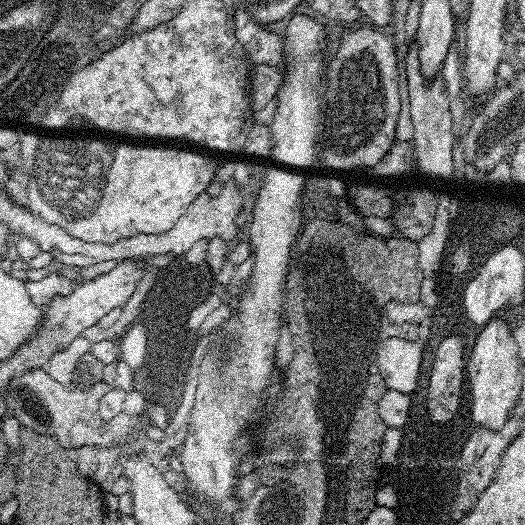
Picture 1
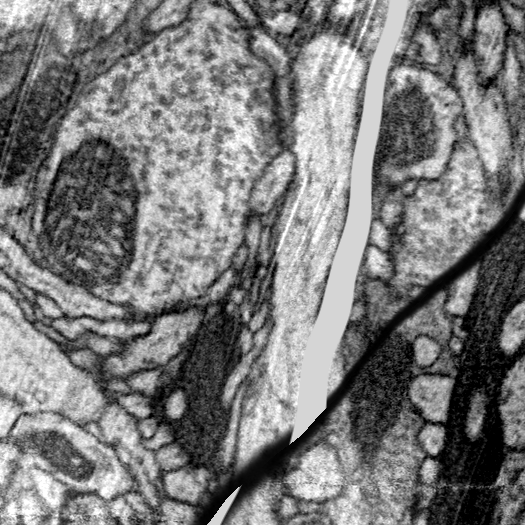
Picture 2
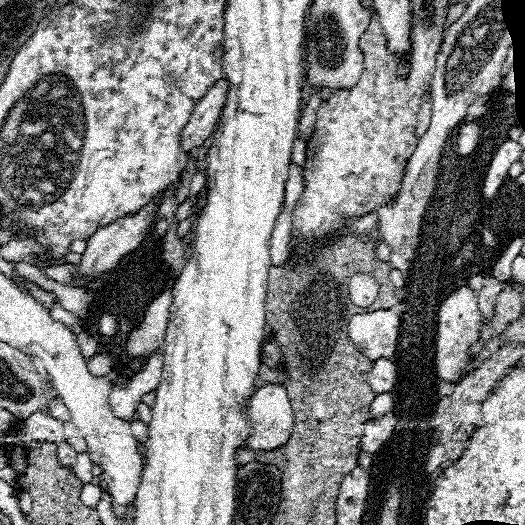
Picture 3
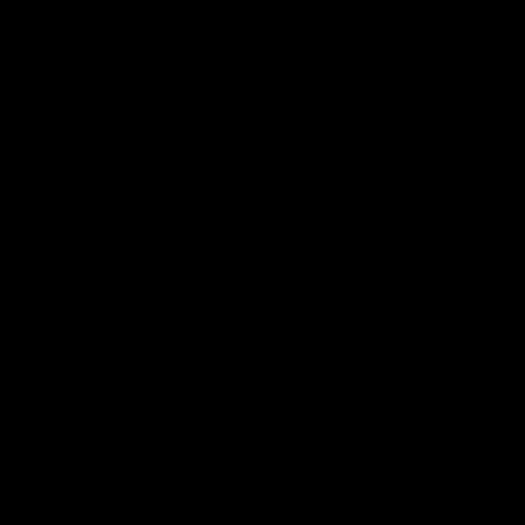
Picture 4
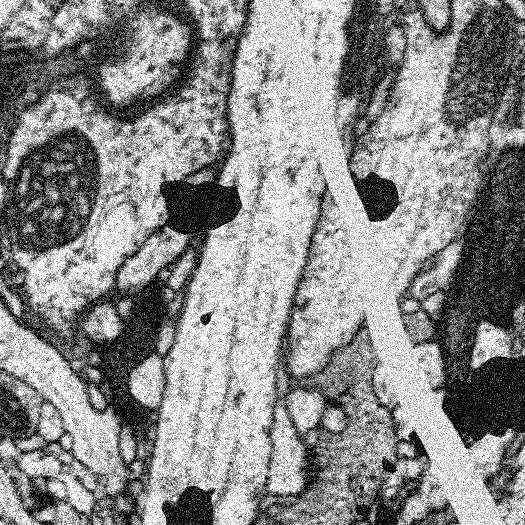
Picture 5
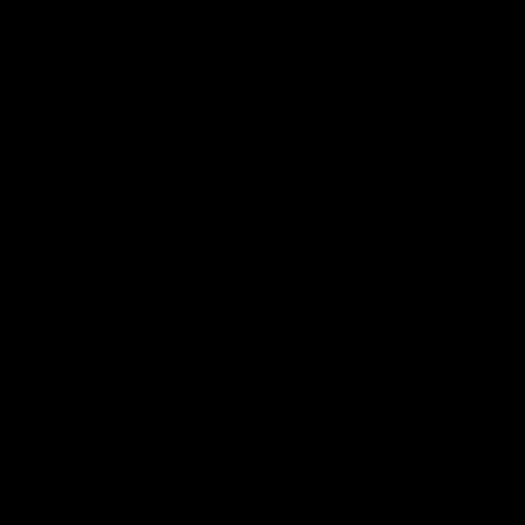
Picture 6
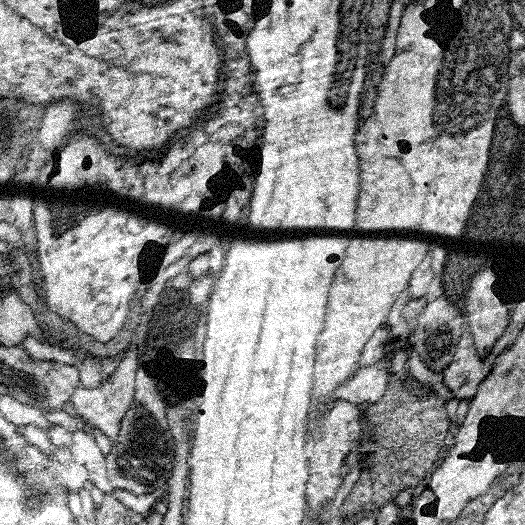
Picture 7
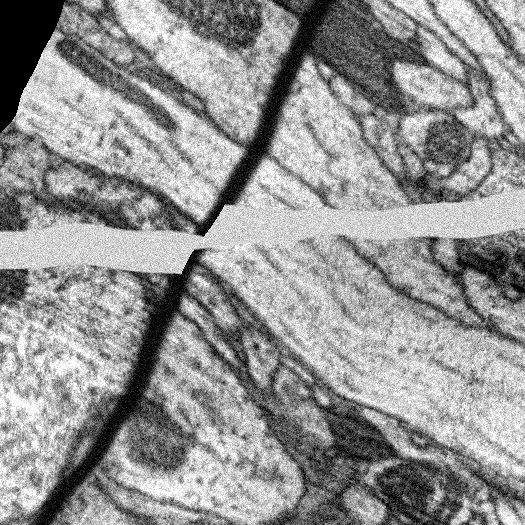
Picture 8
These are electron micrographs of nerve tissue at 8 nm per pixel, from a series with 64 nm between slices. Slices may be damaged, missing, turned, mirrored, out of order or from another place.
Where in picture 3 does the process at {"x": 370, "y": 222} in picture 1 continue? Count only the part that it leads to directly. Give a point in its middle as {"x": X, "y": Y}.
{"x": 475, "y": 49}

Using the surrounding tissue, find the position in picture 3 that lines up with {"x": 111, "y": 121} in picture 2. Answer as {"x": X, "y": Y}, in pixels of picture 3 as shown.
{"x": 69, "y": 52}

